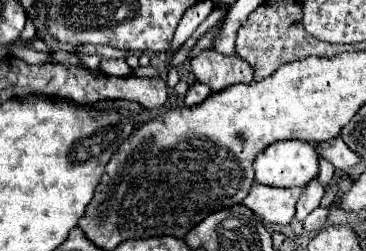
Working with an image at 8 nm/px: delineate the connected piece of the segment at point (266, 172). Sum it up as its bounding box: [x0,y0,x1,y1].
[254,140,318,186]

